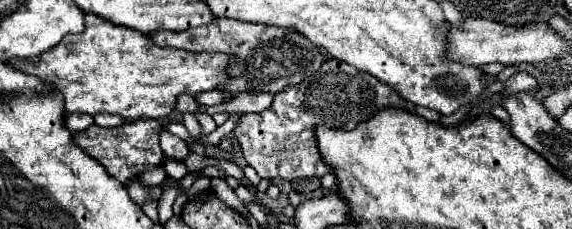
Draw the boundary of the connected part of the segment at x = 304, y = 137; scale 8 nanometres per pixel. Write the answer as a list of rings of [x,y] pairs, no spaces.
[[[330,58],[316,74],[278,92],[268,110],[242,116],[234,128],[234,138],[240,142],[246,162],[258,172],[260,178],[322,178],[326,172],[330,172],[330,168],[324,164],[318,150],[316,126],[324,124],[326,128],[354,130],[358,124],[370,120],[376,112],[386,108],[398,108],[406,112],[416,110],[414,104],[400,98],[398,92],[382,84],[378,78],[356,70],[342,60]]]

